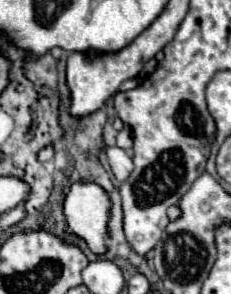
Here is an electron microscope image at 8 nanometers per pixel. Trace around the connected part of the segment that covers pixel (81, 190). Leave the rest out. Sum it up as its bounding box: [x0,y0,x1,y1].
[62,181,112,257]

